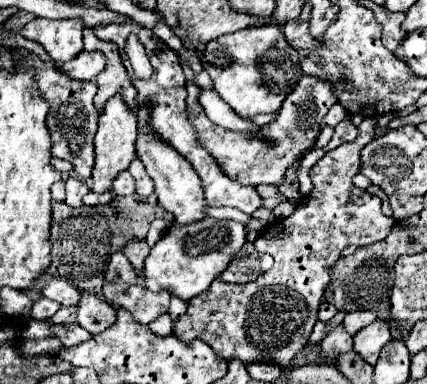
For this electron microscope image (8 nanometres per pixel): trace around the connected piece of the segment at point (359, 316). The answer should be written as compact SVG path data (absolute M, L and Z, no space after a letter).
M352 311L352 313L346 313L342 325L350 335L356 335L360 329L364 329L366 325L370 325L374 321L376 321L374 311Z

